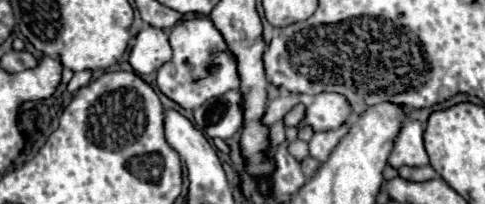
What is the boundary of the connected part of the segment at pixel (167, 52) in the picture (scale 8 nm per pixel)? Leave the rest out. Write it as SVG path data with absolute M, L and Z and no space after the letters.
M144 28L138 32L136 42L130 50L130 66L138 74L152 74L172 58L168 36L160 28Z

